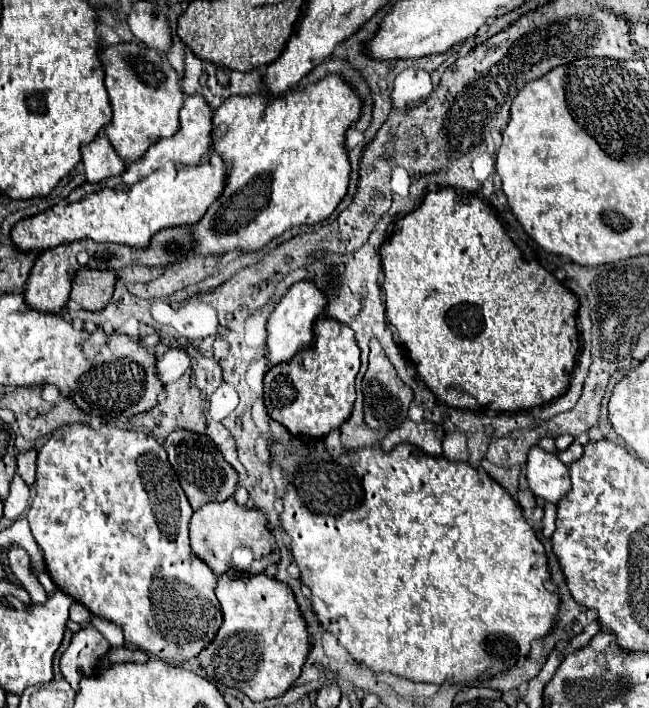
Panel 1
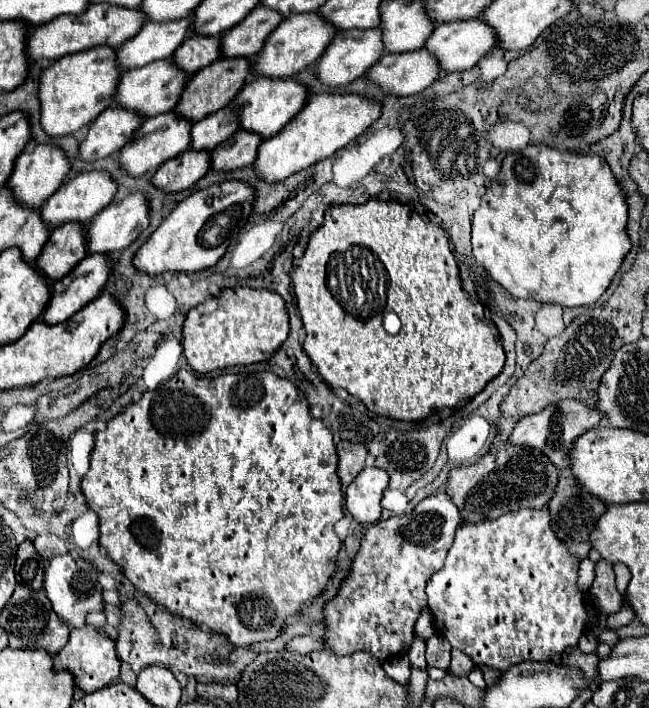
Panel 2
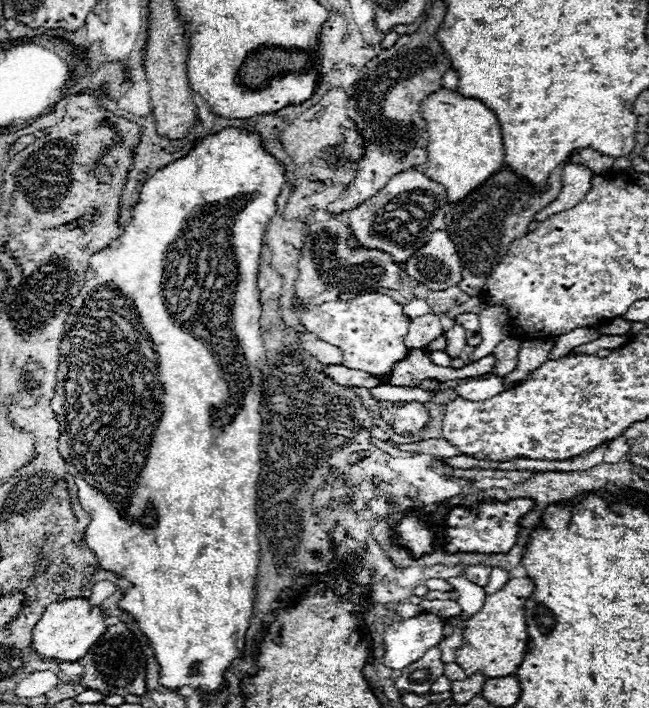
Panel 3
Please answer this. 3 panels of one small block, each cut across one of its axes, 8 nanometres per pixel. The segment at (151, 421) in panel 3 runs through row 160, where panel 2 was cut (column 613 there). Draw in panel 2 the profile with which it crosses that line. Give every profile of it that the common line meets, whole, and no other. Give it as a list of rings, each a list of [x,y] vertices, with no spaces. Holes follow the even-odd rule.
[[[530,144],[522,152],[512,152],[502,160],[500,174],[496,180],[490,182],[486,194],[482,196],[480,208],[474,212],[472,220],[472,246],[474,246],[474,258],[488,270],[488,274],[504,286],[512,296],[516,298],[526,298],[526,300],[538,300],[538,302],[552,302],[560,306],[588,306],[594,304],[610,286],[614,274],[620,270],[624,256],[630,252],[632,242],[626,232],[626,222],[628,222],[628,202],[626,202],[626,192],[622,190],[620,182],[612,174],[608,162],[596,154],[578,154],[578,152],[558,152],[550,146],[544,144]]]

